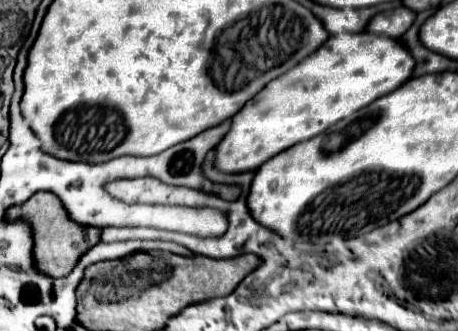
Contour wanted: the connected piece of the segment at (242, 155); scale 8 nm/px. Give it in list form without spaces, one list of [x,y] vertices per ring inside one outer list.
[[[367,32],[329,36],[317,52],[269,82],[231,118],[229,132],[213,148],[213,164],[225,174],[253,172],[271,156],[329,130],[339,120],[393,92],[409,80],[411,70],[413,58],[397,40]]]

